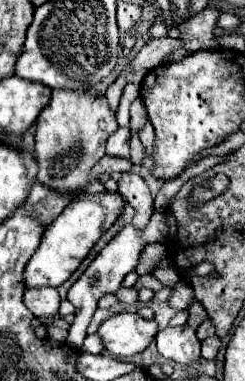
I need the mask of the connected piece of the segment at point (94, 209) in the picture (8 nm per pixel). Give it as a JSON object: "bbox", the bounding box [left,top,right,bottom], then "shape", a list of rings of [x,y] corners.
{"bbox":[23,193,123,287],"shape":[[[82,193],[63,209],[63,213],[45,229],[43,241],[35,255],[29,259],[25,273],[23,273],[23,285],[27,287],[59,287],[65,283],[71,273],[81,265],[81,261],[87,257],[89,249],[99,241],[103,231],[111,227],[111,223],[121,215],[123,211],[123,199],[117,193]]]}

